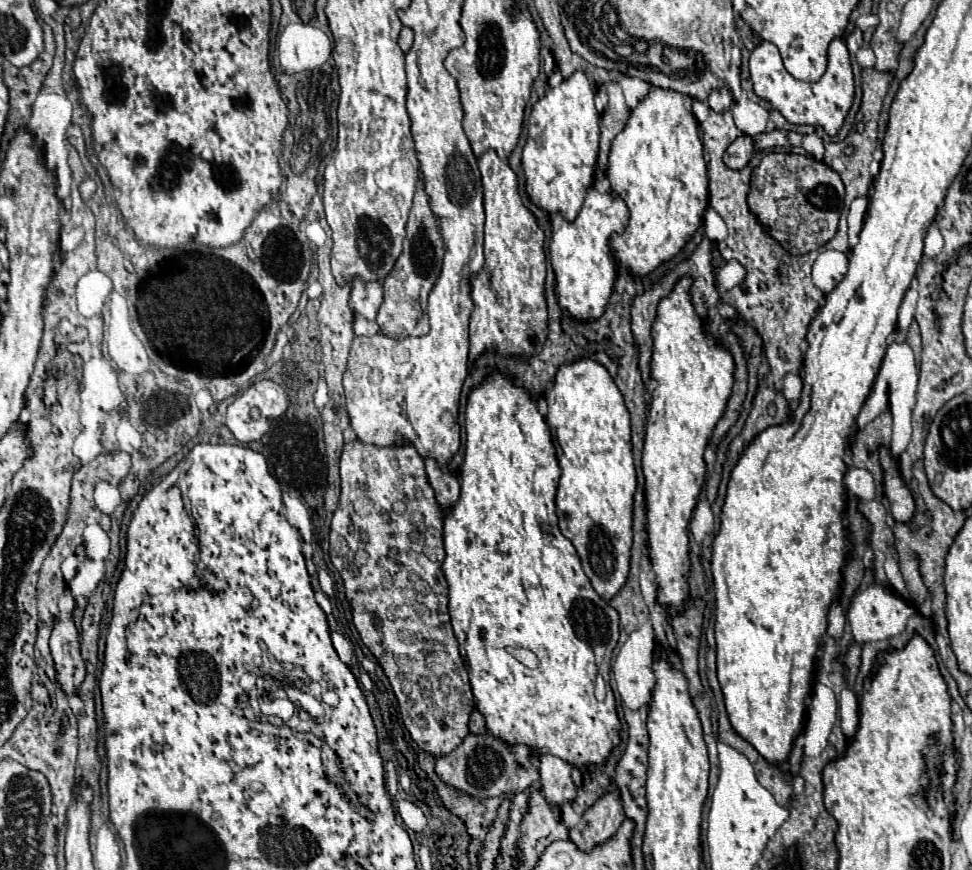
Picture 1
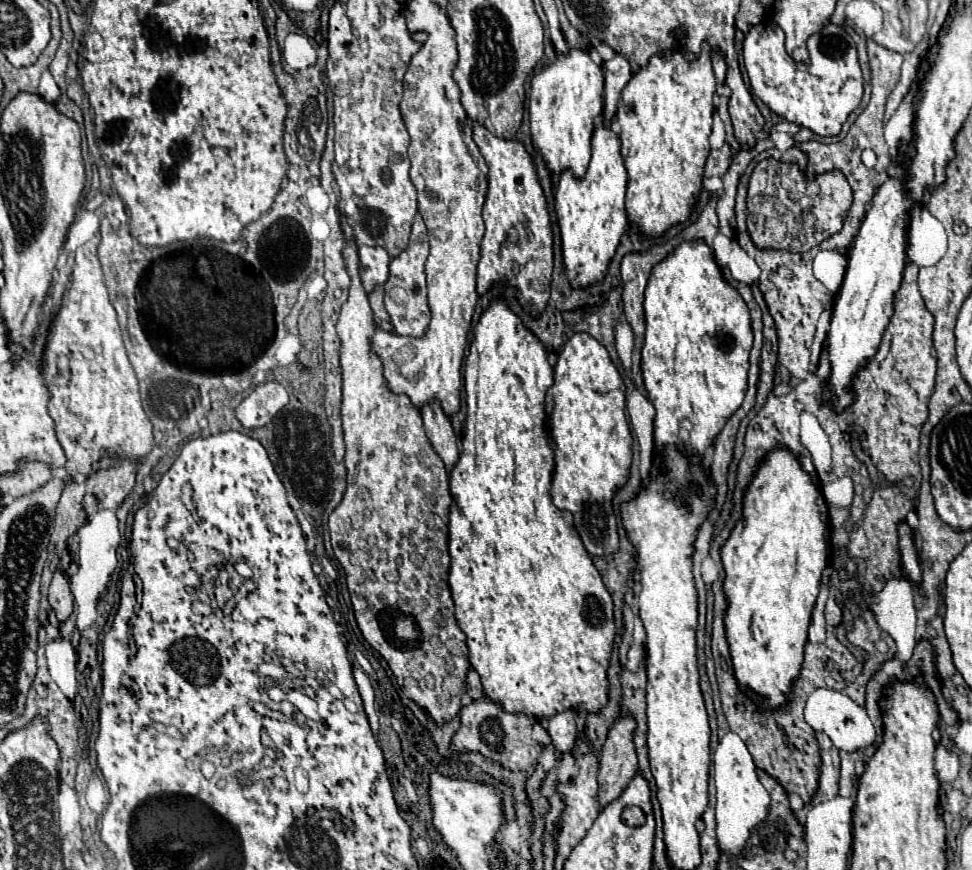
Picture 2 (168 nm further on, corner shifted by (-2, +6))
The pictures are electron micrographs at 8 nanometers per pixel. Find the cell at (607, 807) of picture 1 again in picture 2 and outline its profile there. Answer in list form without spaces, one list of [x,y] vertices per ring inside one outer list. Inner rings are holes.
[[[620,717],[602,747],[600,759],[598,759],[598,805],[600,811],[616,801],[628,783],[634,779],[638,771],[636,751],[632,743],[632,731],[636,723],[632,717]]]

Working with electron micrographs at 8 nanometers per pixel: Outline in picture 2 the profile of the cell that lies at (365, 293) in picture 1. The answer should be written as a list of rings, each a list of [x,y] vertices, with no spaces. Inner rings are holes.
[[[358,247],[360,257],[360,279],[366,293],[372,293],[376,287],[384,285],[388,279],[388,263],[390,255],[384,249],[368,249]]]

